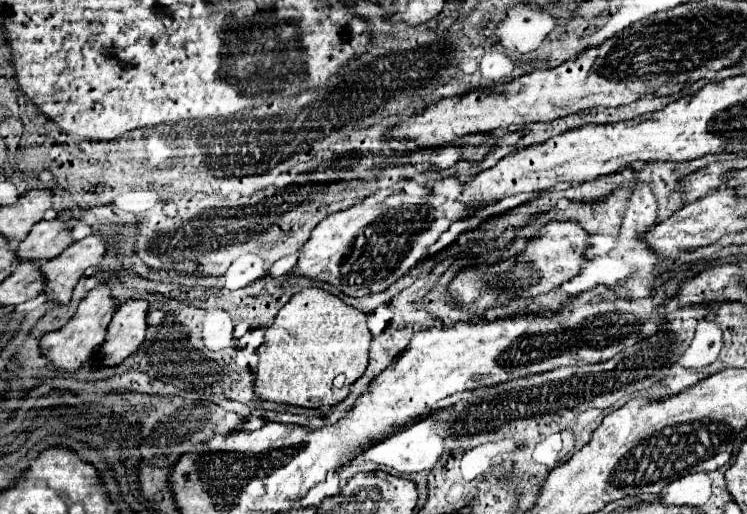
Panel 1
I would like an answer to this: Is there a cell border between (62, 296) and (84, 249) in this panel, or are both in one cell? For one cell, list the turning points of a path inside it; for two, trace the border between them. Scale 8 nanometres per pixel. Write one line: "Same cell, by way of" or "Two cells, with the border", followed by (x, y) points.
Same cell, by way of (69, 273)

